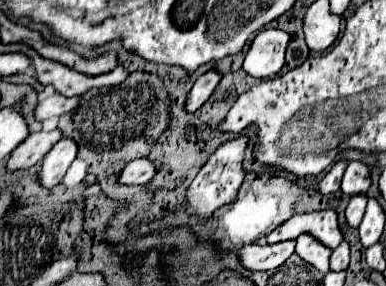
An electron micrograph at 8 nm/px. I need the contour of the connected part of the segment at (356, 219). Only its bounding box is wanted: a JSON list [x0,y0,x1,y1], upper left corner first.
[345,193,367,227]

